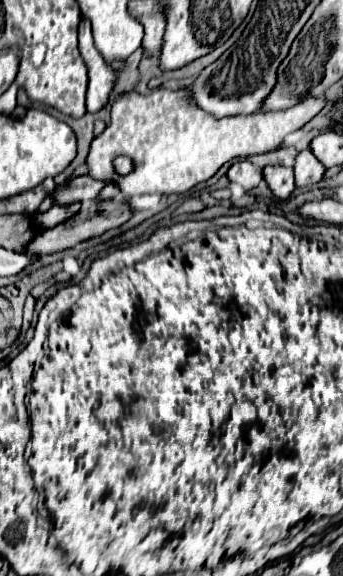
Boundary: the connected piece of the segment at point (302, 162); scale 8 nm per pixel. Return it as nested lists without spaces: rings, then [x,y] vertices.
[[[303,150],[295,156],[295,186],[303,188],[307,184],[317,184],[323,178],[325,166],[313,156],[311,150]]]

